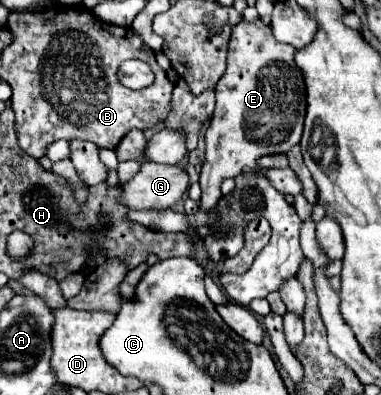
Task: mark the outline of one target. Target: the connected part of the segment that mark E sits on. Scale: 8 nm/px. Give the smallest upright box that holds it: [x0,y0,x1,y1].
[200,18,306,212]

